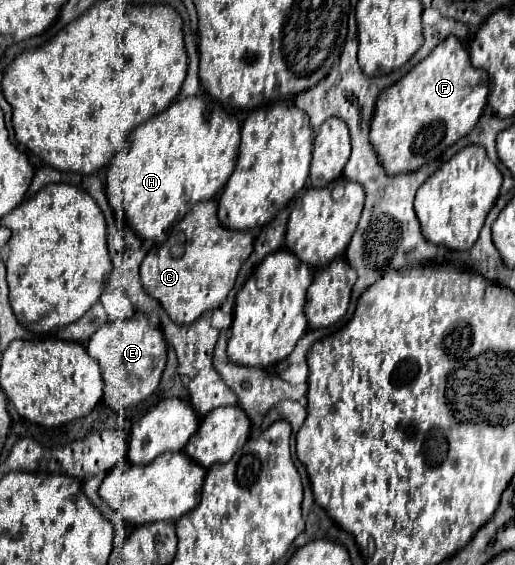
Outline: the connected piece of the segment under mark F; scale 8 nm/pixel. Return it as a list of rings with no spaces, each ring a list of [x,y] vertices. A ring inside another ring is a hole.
[[[453,35],[441,41],[429,57],[417,63],[395,85],[387,87],[375,103],[369,141],[385,171],[389,175],[411,173],[437,159],[449,145],[475,127],[487,103],[487,93],[489,77],[483,69],[471,65],[463,43]]]

